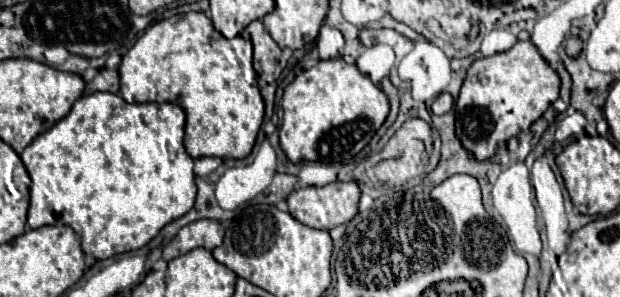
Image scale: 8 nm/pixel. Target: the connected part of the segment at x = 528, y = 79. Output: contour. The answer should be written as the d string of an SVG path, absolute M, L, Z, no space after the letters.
M519 40L507 52L477 58L469 66L467 78L455 102L455 134L475 160L489 160L495 156L501 142L525 132L557 98L557 72L543 60L529 40Z

